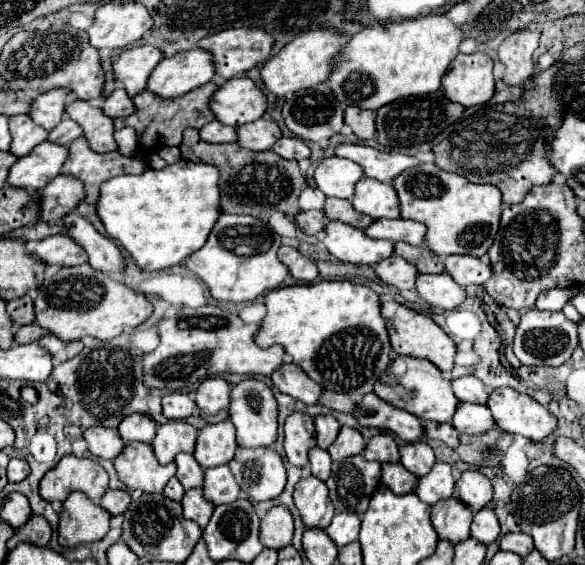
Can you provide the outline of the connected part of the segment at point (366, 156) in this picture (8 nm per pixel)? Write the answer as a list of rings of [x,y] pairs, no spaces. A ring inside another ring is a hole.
[[[338,145],[336,147],[338,157],[346,157],[358,165],[362,165],[364,173],[372,179],[390,183],[394,181],[402,171],[412,169],[418,165],[418,159],[402,153],[392,153],[392,151],[380,151],[368,145]]]

